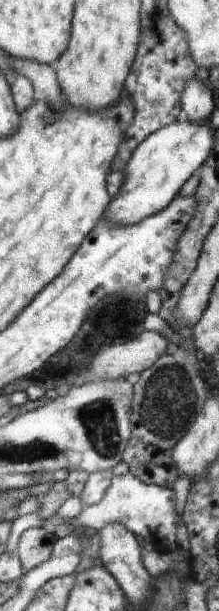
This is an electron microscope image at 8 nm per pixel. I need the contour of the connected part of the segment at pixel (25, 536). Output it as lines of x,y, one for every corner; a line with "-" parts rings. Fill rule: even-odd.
44,527
28,529
22,533
16,551
23,574
48,561
55,541
53,531
46,530

